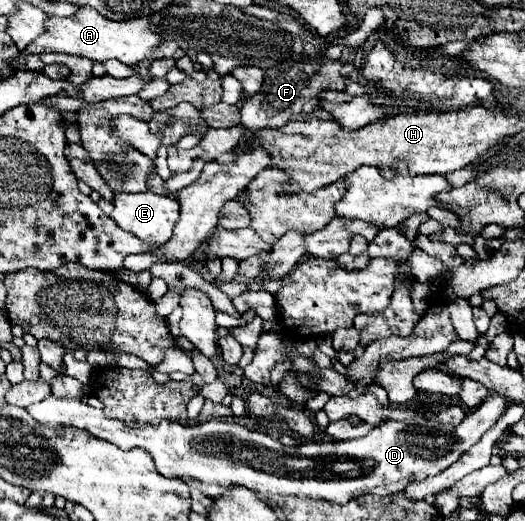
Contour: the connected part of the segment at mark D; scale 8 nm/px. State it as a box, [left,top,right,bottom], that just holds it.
[27,393,509,503]

